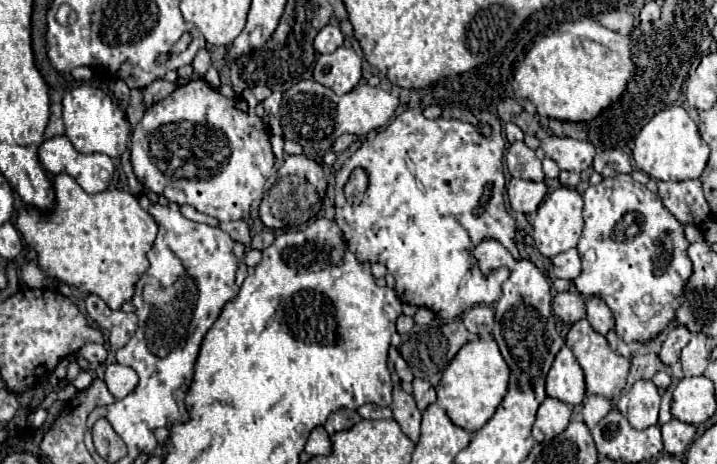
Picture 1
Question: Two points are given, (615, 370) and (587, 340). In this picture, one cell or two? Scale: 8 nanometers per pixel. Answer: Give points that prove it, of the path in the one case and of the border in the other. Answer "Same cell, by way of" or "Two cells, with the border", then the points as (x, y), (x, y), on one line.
Same cell, by way of (608, 371), (582, 356)

